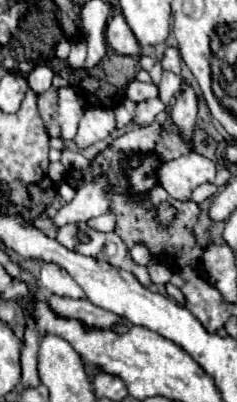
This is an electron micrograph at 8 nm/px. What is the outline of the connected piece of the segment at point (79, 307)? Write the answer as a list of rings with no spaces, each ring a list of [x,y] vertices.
[[[51,294],[45,300],[47,300],[47,304],[51,304],[51,310],[55,312],[55,316],[63,316],[65,320],[79,320],[83,324],[99,326],[99,328],[109,328],[115,322],[121,322],[119,316],[115,316],[113,312],[107,312],[103,308],[97,308],[87,298],[71,300],[71,298]]]

